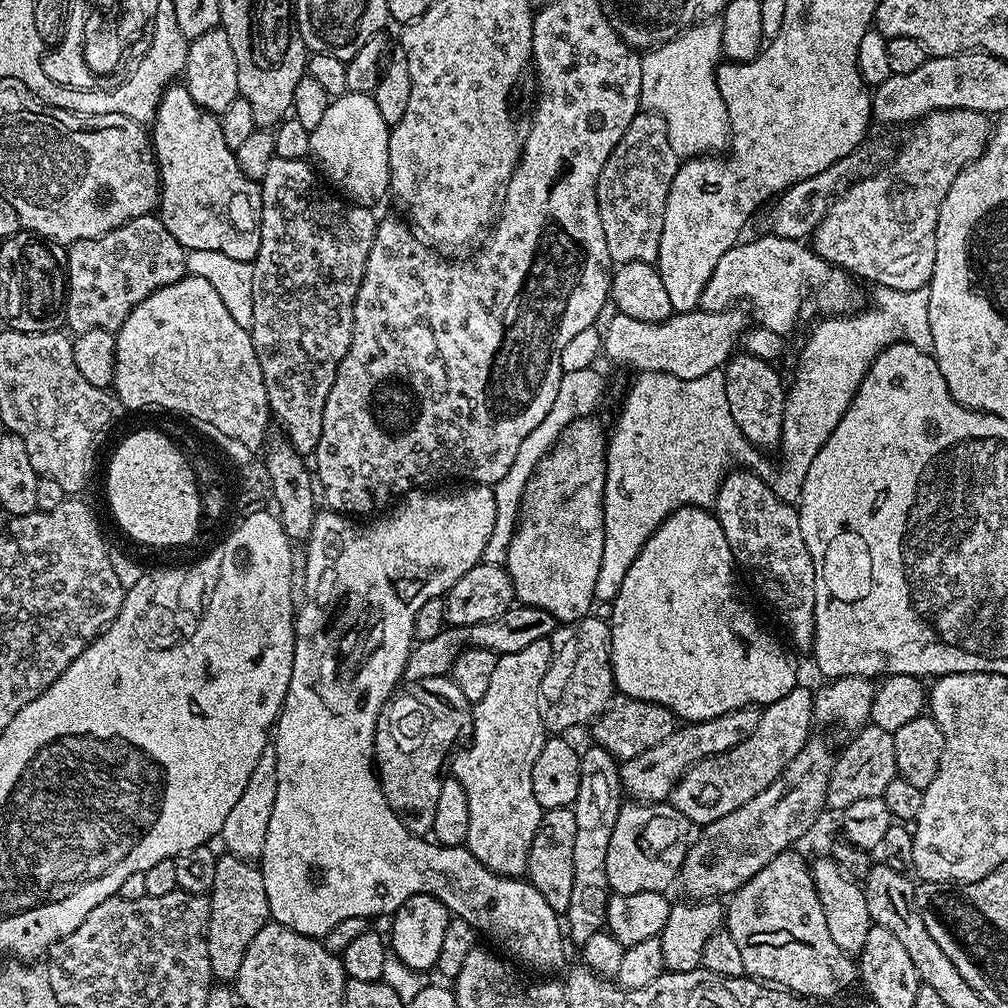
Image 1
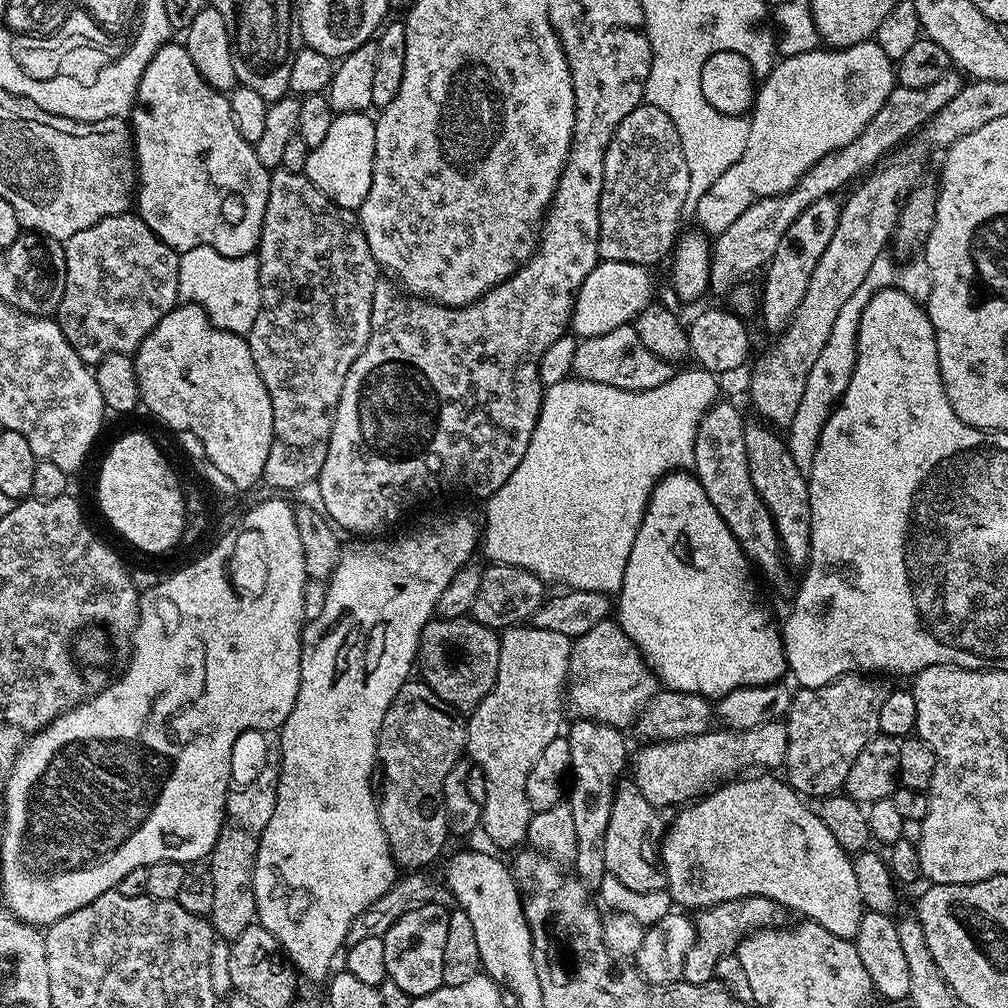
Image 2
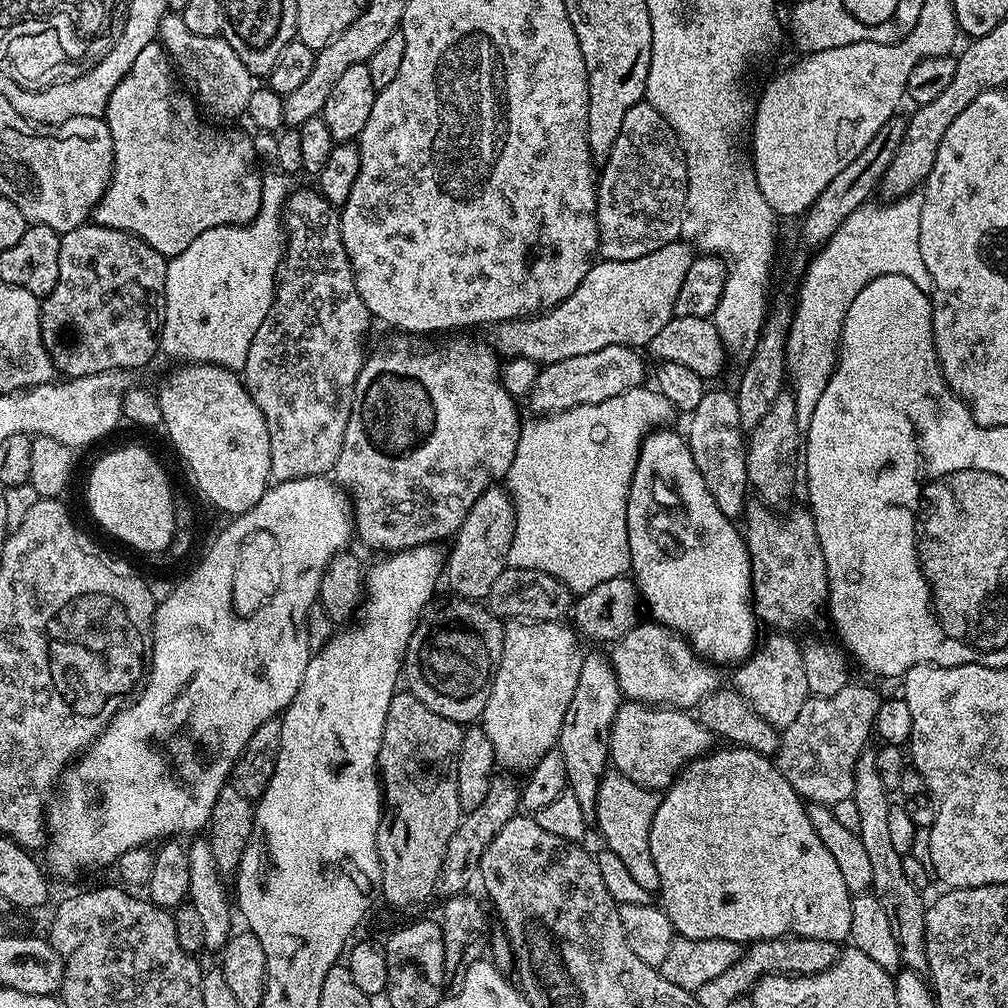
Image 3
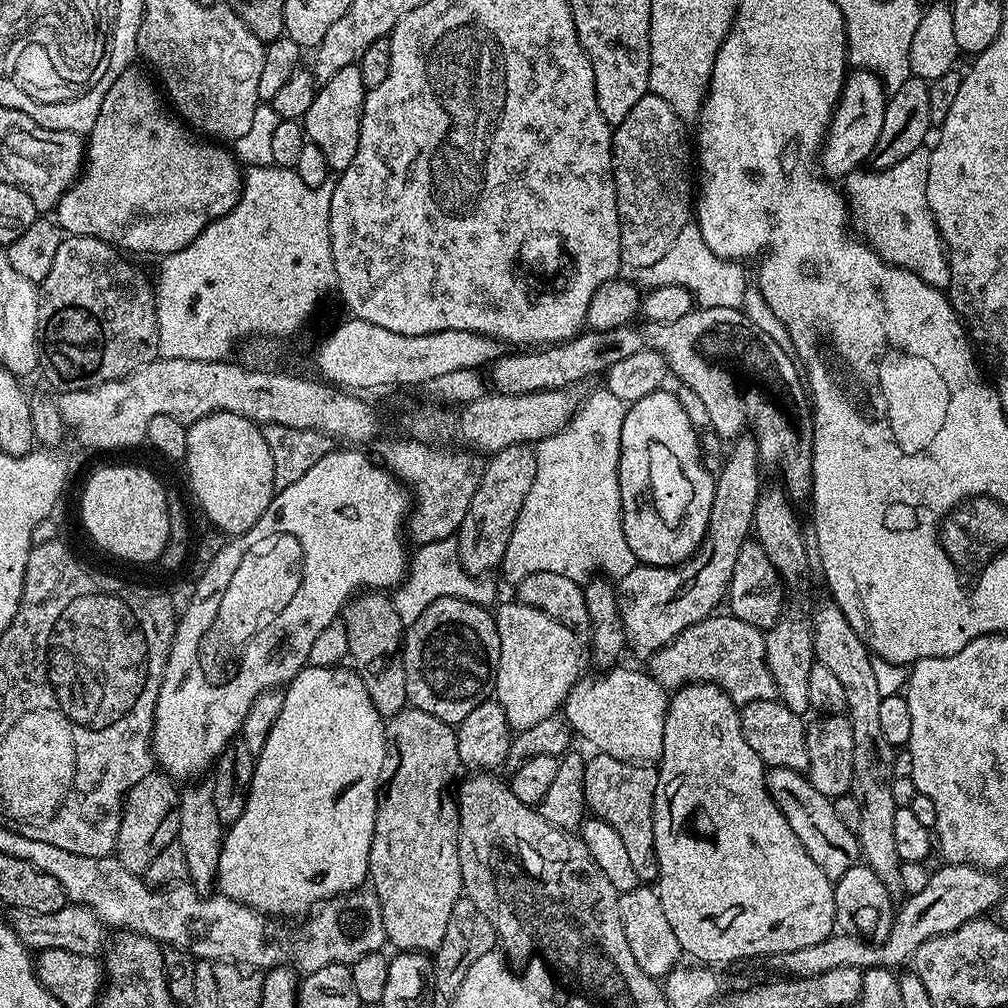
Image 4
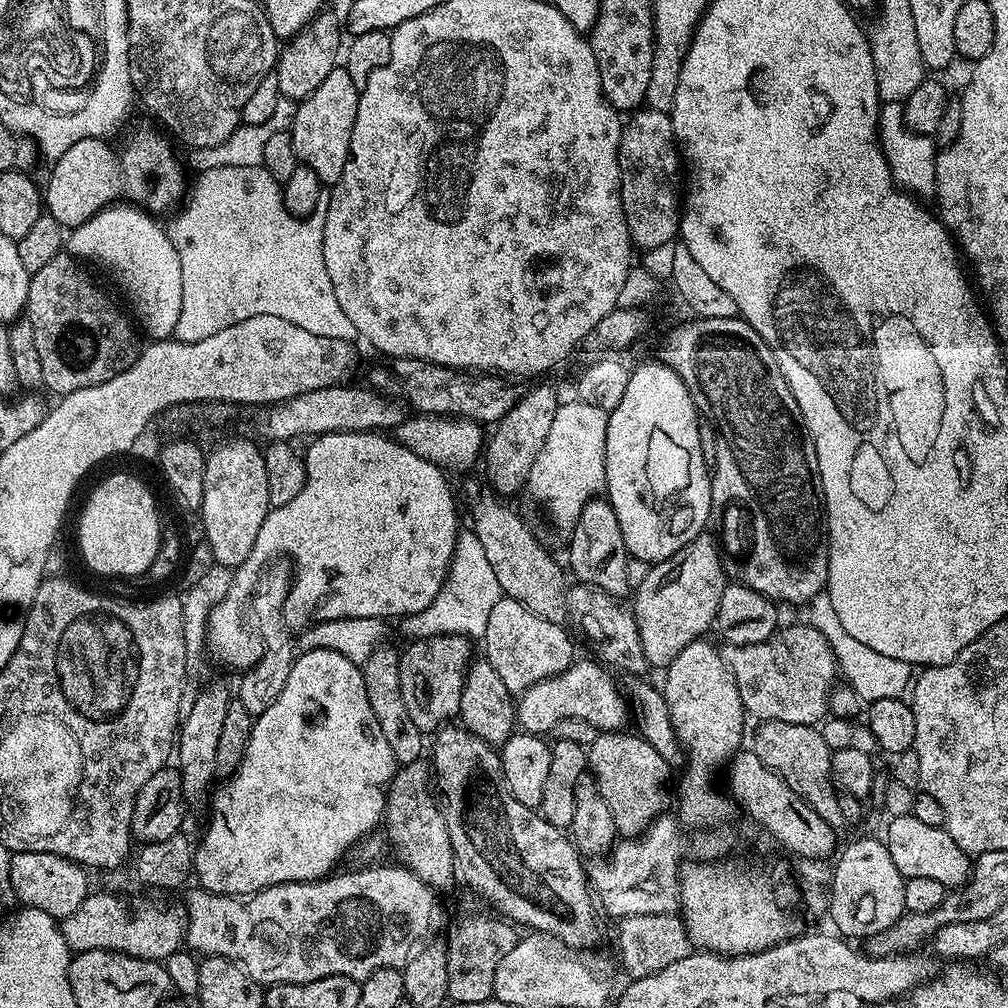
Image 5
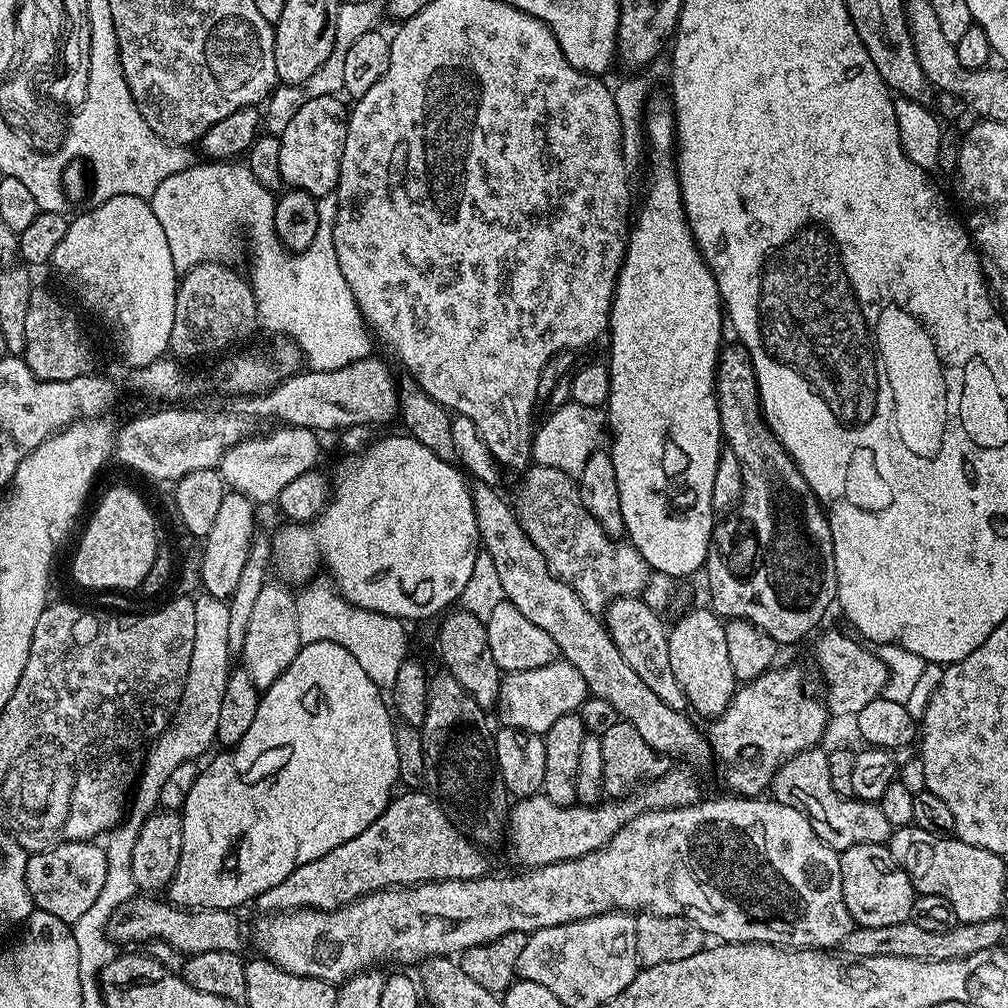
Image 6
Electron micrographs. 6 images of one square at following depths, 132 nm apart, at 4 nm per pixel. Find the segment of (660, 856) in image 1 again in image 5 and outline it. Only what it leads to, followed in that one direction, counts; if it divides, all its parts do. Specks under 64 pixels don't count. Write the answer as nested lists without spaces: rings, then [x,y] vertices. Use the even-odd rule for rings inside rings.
[[[617,730],[614,732],[600,732],[595,738],[594,742],[587,745],[588,750],[588,771],[591,772],[592,777],[596,779],[598,790],[602,790],[602,798],[606,798],[606,806],[610,806],[610,814],[614,814],[614,826],[617,833],[621,837],[631,838],[634,836],[641,836],[646,829],[659,817],[665,815],[669,811],[668,808],[668,772],[670,772],[670,765],[666,762],[666,758],[662,758],[662,754],[658,754],[658,750],[654,750],[654,746],[650,746],[650,742],[646,742],[643,736],[637,734],[635,731]]]

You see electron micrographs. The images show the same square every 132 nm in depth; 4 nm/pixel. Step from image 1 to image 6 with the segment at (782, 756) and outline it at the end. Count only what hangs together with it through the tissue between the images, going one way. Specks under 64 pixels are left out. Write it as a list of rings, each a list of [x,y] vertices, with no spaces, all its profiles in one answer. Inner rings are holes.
[[[558,658],[552,664],[538,666],[538,670],[509,672],[500,681],[500,693],[496,699],[495,715],[500,715],[500,724],[505,728],[517,728],[527,732],[544,733],[566,714],[576,712],[590,693],[582,674],[570,666],[570,662]]]

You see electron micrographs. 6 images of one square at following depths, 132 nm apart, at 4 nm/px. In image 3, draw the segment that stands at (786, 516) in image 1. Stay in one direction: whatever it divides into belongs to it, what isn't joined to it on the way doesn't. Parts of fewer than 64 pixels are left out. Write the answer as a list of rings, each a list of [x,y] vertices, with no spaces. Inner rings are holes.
[[[705,391],[702,402],[698,402],[696,411],[691,413],[686,431],[686,439],[690,454],[694,454],[694,466],[698,466],[698,474],[702,474],[702,482],[706,482],[706,490],[714,494],[714,502],[718,502],[718,510],[730,518],[740,518],[744,514],[746,497],[749,495],[748,471],[746,470],[746,430],[738,418],[738,402],[731,391]]]

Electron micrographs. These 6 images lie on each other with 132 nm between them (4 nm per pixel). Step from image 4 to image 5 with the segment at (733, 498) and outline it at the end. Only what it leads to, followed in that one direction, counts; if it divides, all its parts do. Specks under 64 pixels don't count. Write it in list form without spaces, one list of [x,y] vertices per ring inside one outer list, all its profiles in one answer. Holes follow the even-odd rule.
[[[698,535],[670,558],[655,561],[649,567],[646,578],[642,578],[642,582],[635,585],[636,601],[631,601],[630,607],[638,622],[642,650],[646,650],[646,658],[653,669],[667,669],[668,664],[674,662],[674,658],[678,658],[678,654],[682,654],[682,650],[686,650],[686,646],[690,646],[690,642],[701,639],[707,633],[704,631],[715,625],[718,602],[722,602],[722,594],[726,587],[726,573],[721,545],[715,535],[708,535]]]

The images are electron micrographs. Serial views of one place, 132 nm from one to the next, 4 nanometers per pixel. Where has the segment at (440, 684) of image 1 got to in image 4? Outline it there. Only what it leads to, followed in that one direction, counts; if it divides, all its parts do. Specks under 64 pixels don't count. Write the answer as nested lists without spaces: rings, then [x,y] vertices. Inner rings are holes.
[[[406,706],[397,714],[391,717],[386,724],[386,736],[390,741],[390,748],[396,751],[396,769],[392,772],[392,777],[387,777],[382,791],[379,793],[376,802],[376,821],[374,822],[374,838],[370,842],[370,858],[368,859],[368,880],[371,891],[375,892],[378,902],[382,906],[382,924],[388,935],[387,943],[393,944],[393,949],[402,952],[423,952],[425,954],[435,954],[442,946],[442,938],[446,935],[446,922],[450,922],[450,913],[454,906],[462,898],[464,890],[464,879],[460,869],[460,859],[458,858],[458,838],[460,837],[460,809],[455,795],[448,796],[448,787],[457,779],[456,771],[461,771],[462,765],[458,758],[458,742],[456,741],[456,729],[453,725],[442,722],[434,718],[434,714],[426,714],[426,710],[418,710],[411,706]]]

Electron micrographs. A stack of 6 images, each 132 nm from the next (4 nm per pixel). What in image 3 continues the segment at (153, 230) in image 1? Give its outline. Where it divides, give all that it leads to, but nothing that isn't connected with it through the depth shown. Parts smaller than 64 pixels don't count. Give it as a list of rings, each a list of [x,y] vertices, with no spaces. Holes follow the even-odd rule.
[[[85,222],[63,233],[58,246],[58,282],[52,293],[40,300],[42,342],[57,373],[71,378],[144,368],[158,356],[167,269],[165,256],[129,232]]]

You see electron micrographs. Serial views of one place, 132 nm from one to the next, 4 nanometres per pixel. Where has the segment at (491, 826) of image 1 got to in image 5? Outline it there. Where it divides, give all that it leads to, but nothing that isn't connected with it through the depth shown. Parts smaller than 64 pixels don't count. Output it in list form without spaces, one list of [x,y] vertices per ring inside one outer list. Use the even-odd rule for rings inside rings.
[[[501,595],[500,600],[495,604],[490,618],[486,622],[486,634],[482,638],[484,644],[483,655],[494,666],[494,671],[502,682],[513,694],[519,694],[526,691],[530,686],[534,686],[538,681],[545,680],[551,676],[557,676],[562,670],[566,670],[574,663],[572,656],[572,640],[568,637],[567,627],[564,624],[555,624],[522,606],[514,598]]]

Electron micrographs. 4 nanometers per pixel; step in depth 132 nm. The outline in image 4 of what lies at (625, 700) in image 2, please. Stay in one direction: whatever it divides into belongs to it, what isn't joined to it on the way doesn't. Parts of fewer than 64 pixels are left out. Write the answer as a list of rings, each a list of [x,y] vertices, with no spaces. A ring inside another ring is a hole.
[[[713,614],[682,630],[678,638],[659,648],[650,657],[650,674],[665,690],[685,684],[717,684],[736,703],[743,706],[755,700],[774,700],[776,683],[766,662],[764,632],[731,614]]]

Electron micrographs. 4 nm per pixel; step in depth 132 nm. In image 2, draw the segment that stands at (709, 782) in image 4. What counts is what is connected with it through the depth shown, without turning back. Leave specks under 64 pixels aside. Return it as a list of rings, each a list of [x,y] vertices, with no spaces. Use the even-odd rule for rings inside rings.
[[[748,774],[743,778],[733,778],[721,783],[713,788],[711,792],[691,801],[687,806],[681,807],[675,813],[677,816],[670,820],[667,825],[660,845],[660,862],[664,865],[664,883],[666,891],[672,896],[673,905],[679,906],[684,910],[703,910],[722,902],[741,900],[747,896],[761,896],[762,898],[770,898],[789,913],[801,912],[799,914],[801,917],[812,920],[818,926],[826,926],[826,930],[830,930],[830,934],[838,934],[838,938],[855,941],[858,934],[858,926],[862,926],[862,918],[866,909],[862,902],[862,893],[858,891],[858,878],[854,878],[853,857],[830,834],[830,830],[827,829],[826,823],[822,822],[822,818],[812,808],[811,810],[808,809],[803,803],[805,801],[802,799],[801,794],[796,792],[780,776],[778,778],[776,774]]]

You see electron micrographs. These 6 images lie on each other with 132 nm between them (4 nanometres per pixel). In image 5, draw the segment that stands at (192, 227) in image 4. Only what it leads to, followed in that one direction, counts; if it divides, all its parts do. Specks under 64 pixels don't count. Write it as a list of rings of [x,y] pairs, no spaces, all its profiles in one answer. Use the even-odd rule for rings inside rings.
[[[148,128],[134,133],[120,149],[116,149],[112,142],[104,138],[86,138],[82,142],[74,142],[74,146],[70,146],[70,150],[66,150],[66,154],[56,159],[51,167],[48,188],[46,184],[42,200],[46,205],[47,215],[52,216],[66,230],[82,226],[82,222],[94,218],[94,214],[117,202],[127,201],[135,207],[144,209],[145,212],[161,214],[160,212],[168,211],[171,213],[186,196],[186,168],[181,157],[179,160],[175,150],[158,133],[151,132]]]

